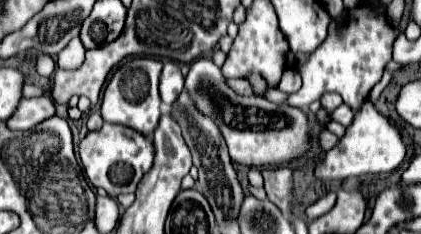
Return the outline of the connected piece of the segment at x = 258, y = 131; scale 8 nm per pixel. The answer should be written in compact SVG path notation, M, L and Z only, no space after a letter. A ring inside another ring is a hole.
M207 57L193 61L187 77L185 91L189 93L195 107L211 117L227 147L231 161L247 167L275 167L289 159L297 159L309 149L309 121L301 109L289 105L277 105L263 97L241 97L237 95L221 75L221 69Z

